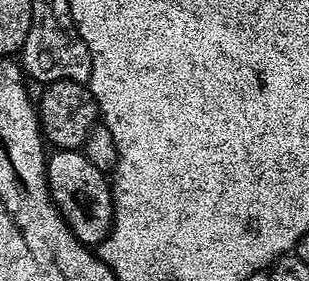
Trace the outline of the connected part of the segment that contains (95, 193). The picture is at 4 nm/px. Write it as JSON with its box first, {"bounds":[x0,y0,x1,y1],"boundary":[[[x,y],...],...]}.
{"bounds":[46,149,114,248],"boundary":[[[55,149],[53,153],[46,160],[46,187],[50,189],[50,199],[75,238],[85,246],[97,248],[110,235],[114,223],[114,191],[111,183],[81,149]]]}

